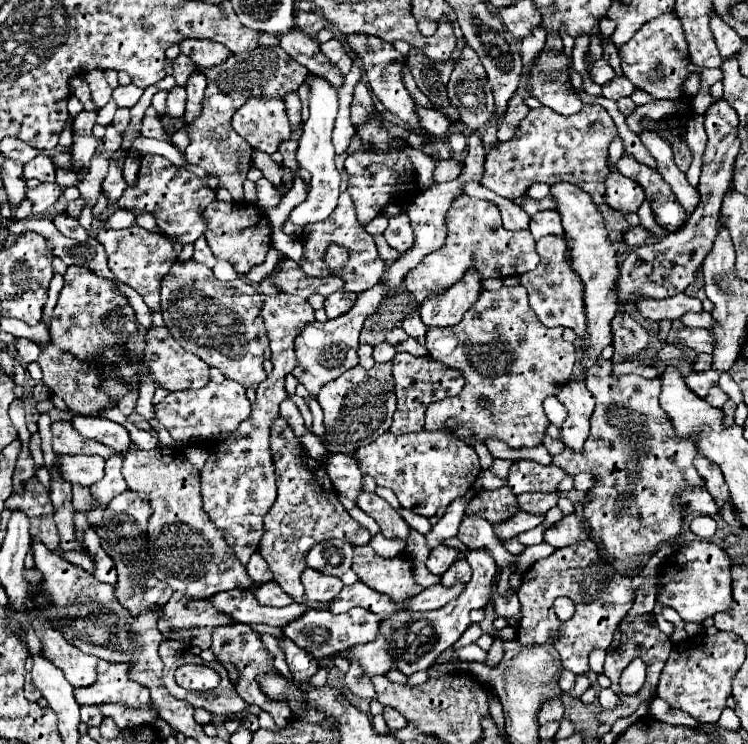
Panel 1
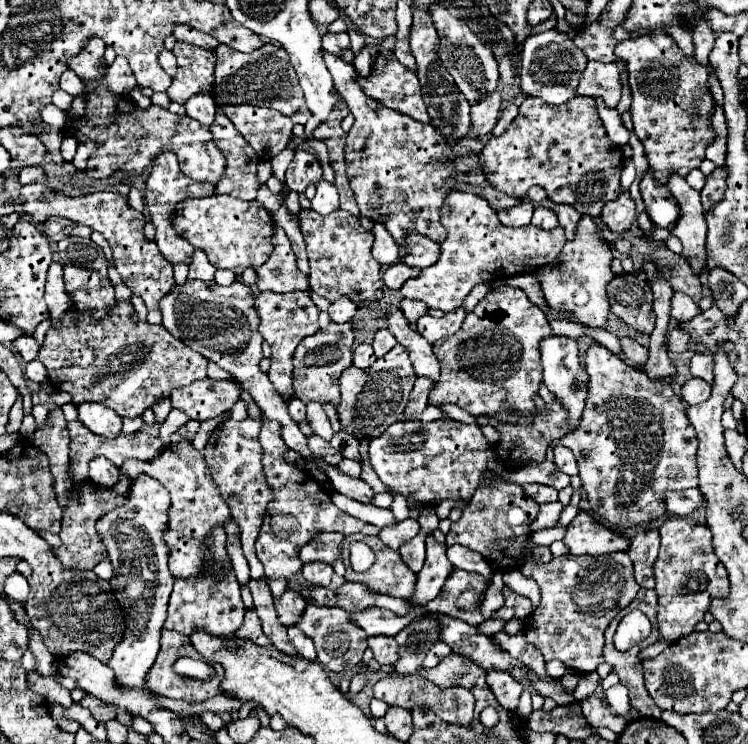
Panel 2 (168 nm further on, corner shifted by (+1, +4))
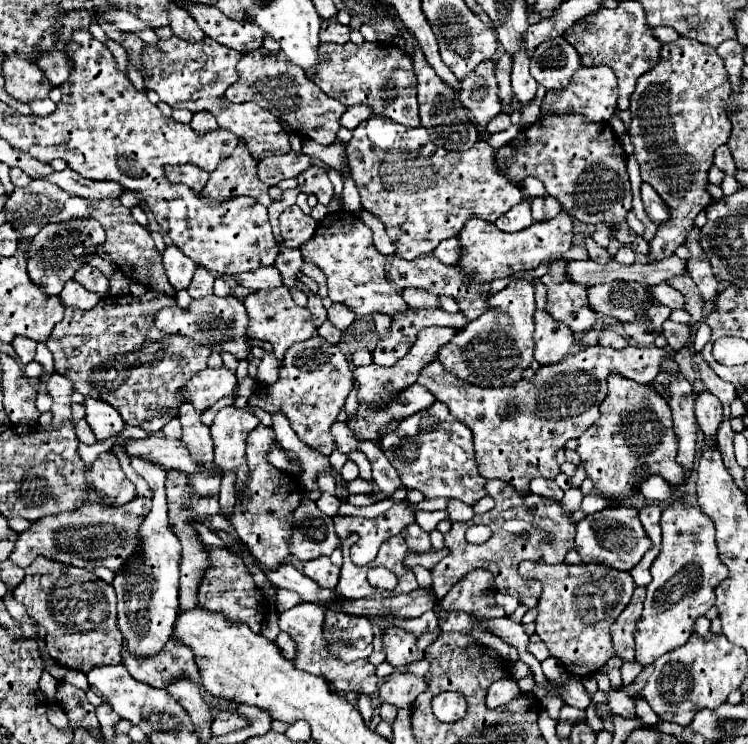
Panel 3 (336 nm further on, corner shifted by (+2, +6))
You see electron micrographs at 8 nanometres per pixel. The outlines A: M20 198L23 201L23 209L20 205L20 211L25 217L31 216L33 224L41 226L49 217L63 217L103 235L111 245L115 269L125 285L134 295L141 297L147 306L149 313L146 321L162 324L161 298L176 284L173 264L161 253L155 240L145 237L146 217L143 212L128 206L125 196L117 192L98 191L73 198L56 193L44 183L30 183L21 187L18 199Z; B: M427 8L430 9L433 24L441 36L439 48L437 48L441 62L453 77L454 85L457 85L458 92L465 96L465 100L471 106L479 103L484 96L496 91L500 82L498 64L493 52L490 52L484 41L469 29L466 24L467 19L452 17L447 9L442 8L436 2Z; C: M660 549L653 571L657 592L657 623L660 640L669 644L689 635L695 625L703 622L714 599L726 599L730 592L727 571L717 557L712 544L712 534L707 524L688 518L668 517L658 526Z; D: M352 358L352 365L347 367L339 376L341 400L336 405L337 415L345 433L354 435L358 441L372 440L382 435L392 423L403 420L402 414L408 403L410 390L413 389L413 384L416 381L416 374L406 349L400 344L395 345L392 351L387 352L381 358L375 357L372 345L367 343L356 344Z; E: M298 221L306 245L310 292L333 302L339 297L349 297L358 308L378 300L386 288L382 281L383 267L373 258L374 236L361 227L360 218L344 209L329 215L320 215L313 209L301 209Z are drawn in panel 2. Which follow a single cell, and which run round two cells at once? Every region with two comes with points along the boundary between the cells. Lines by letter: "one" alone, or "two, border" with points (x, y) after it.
A: one
B: one
C: one
D: two, border (378, 358), (364, 369), (352, 364)
E: one

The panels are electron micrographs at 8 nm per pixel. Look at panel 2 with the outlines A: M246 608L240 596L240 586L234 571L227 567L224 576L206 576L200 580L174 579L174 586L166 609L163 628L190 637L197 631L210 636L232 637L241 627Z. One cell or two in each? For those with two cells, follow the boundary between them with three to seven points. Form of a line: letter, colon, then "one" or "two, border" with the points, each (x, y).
A: one

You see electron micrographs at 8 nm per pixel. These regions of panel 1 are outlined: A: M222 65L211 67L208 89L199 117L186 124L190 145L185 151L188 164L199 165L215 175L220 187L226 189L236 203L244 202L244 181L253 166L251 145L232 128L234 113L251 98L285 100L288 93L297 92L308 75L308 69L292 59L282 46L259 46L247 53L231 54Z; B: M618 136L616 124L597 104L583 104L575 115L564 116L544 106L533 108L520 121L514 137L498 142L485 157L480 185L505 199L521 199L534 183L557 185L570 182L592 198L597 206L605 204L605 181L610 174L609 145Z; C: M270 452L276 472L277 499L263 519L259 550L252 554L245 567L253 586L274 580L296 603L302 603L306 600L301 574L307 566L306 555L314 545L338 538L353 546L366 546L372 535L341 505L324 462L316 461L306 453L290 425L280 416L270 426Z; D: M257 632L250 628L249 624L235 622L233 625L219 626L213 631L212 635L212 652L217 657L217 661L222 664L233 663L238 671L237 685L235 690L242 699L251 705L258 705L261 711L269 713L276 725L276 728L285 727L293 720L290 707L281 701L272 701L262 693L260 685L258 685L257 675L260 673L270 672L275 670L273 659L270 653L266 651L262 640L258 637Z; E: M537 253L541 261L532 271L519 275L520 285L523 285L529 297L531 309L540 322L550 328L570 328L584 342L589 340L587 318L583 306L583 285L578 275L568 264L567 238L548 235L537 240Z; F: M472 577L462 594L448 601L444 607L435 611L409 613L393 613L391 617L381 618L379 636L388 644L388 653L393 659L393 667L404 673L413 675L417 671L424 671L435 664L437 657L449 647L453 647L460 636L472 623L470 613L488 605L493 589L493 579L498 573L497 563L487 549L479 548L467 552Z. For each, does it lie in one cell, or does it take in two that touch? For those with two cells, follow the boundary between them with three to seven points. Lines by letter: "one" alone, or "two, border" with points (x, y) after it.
A: one
B: one
C: two, border (259, 550), (258, 552), (267, 564), (273, 579)
D: one
E: one
F: one

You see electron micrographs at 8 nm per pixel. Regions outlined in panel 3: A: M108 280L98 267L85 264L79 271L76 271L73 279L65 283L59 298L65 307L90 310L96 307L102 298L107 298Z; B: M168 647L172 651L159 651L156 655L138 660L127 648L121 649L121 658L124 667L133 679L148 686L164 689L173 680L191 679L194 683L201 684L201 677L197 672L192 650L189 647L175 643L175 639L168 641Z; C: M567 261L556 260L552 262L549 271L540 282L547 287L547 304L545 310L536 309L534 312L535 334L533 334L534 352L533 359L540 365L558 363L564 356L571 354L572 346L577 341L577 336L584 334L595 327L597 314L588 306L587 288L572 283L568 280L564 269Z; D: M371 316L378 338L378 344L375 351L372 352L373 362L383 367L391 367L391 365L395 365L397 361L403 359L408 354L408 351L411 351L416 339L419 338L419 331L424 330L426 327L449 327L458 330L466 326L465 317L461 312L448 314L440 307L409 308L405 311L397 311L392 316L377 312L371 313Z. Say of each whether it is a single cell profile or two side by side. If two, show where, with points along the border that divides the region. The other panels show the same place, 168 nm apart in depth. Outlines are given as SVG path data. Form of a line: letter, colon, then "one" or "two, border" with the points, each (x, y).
A: two, border (73, 277), (83, 286), (97, 292), (102, 297)
B: one
C: two, border (545, 309), (553, 318), (563, 322), (577, 335)
D: two, border (391, 316), (388, 333), (383, 338), (378, 339)

